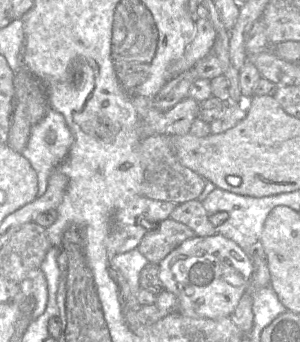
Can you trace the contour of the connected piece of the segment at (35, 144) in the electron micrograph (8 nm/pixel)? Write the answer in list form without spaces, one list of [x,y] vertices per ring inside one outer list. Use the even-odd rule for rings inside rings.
[[[52,109],[31,126],[27,146],[21,154],[37,174],[37,197],[45,193],[51,172],[66,157],[73,141],[64,116]]]

